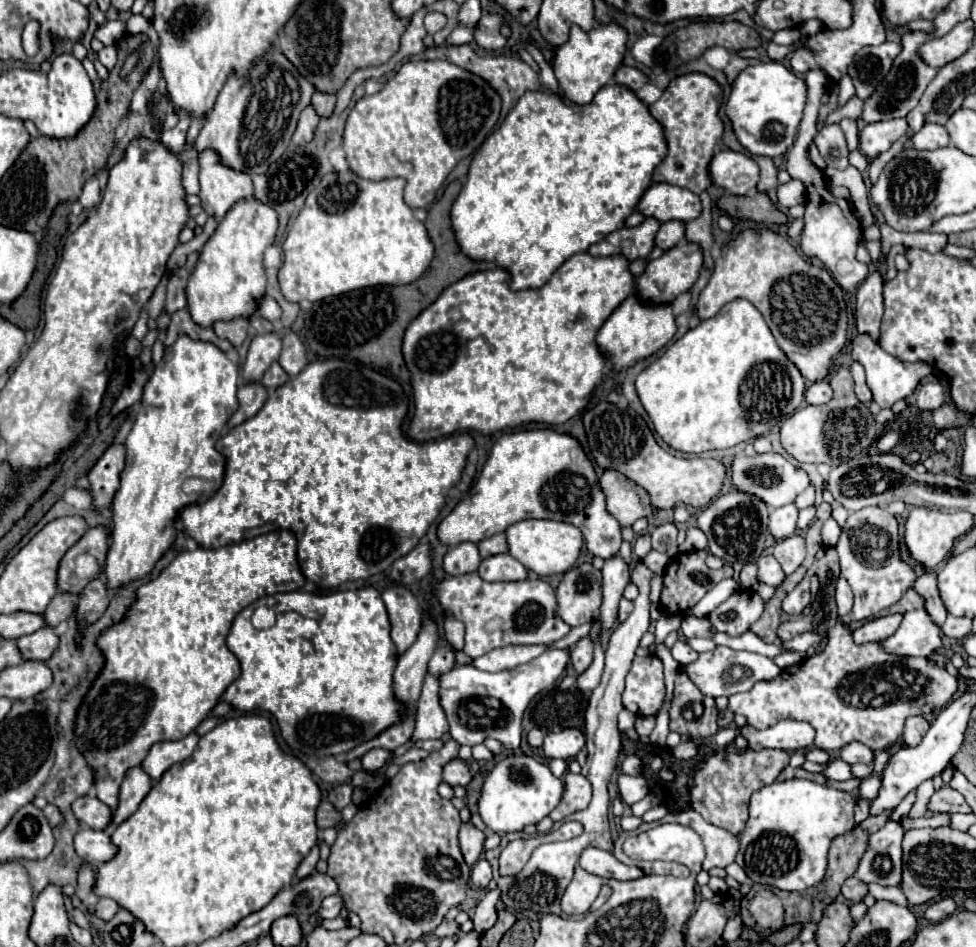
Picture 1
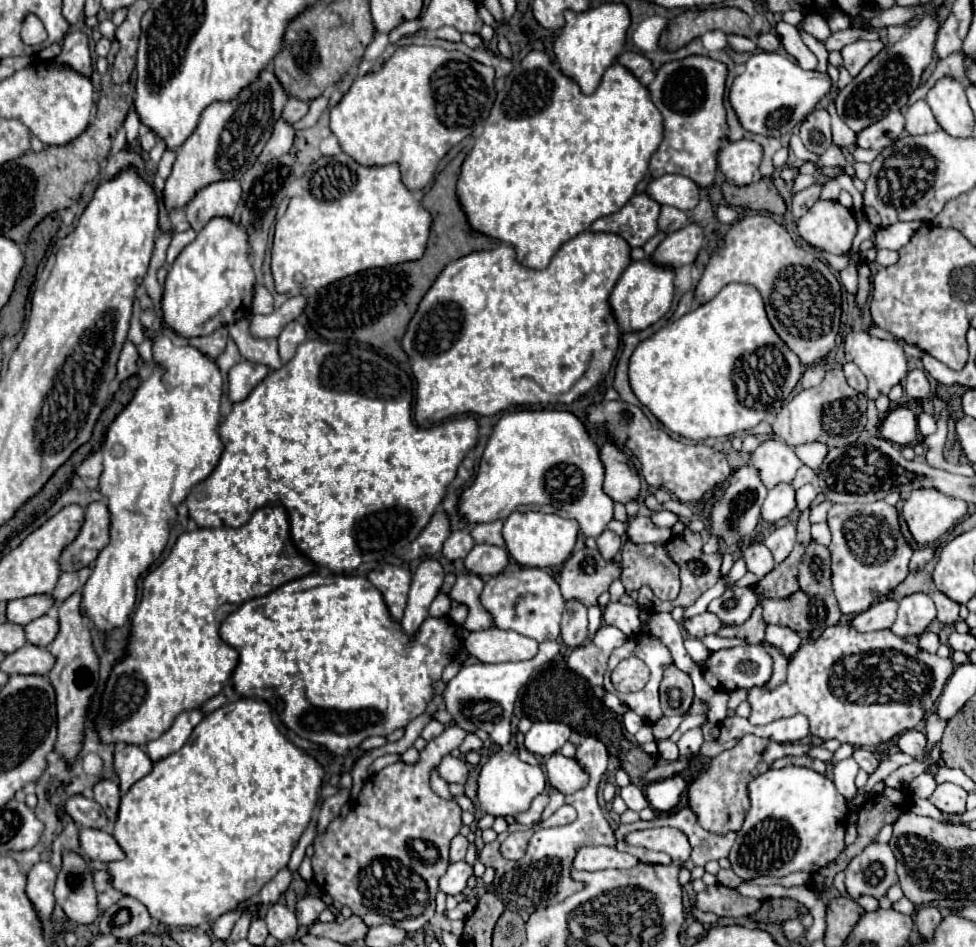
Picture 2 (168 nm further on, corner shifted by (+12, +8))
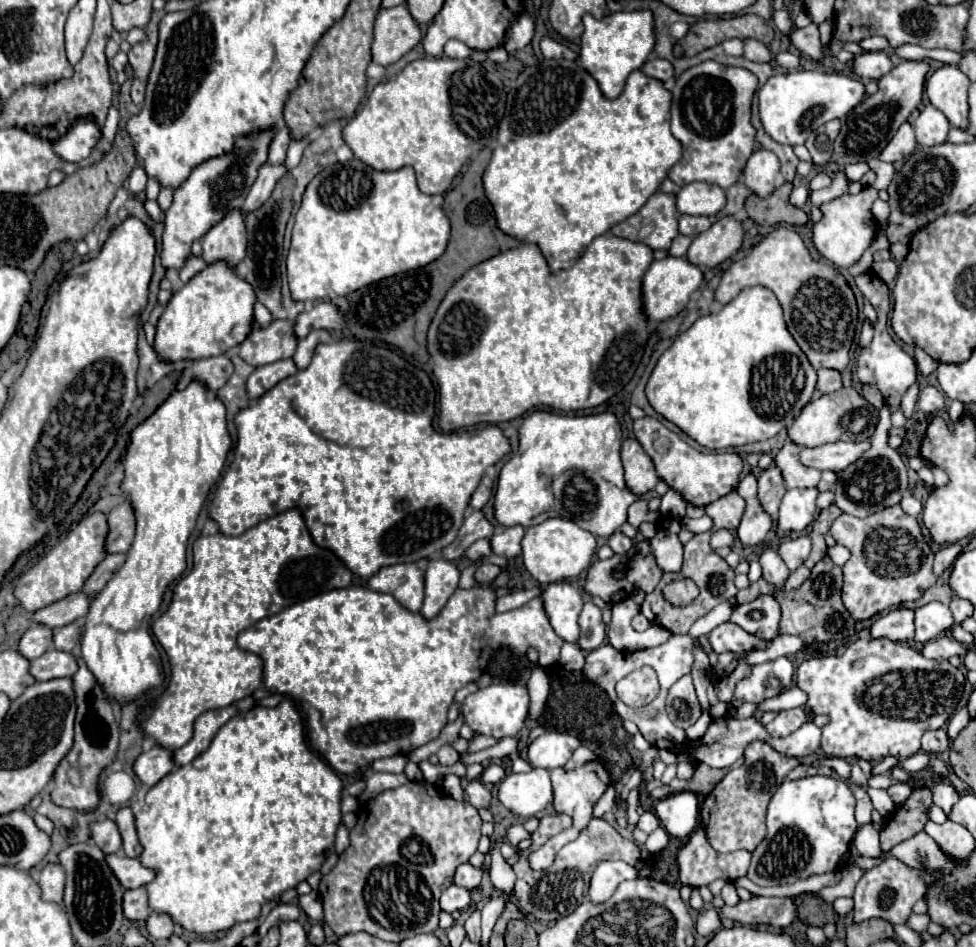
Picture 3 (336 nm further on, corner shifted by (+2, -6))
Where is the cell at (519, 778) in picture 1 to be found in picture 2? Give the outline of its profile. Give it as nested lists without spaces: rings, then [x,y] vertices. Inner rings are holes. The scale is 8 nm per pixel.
[[[496,752],[488,758],[488,762],[482,766],[478,776],[478,800],[486,814],[492,816],[514,816],[522,810],[526,810],[534,796],[538,796],[544,790],[546,776],[540,766],[532,766],[522,762],[514,752]]]

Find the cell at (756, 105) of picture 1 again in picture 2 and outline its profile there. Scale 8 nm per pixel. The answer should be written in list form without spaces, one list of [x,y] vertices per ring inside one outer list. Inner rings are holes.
[[[758,52],[750,56],[746,70],[734,78],[730,88],[730,104],[746,130],[784,138],[816,108],[824,96],[828,96],[830,88],[832,80],[828,74],[818,70],[804,70],[796,60],[790,60],[778,52]]]

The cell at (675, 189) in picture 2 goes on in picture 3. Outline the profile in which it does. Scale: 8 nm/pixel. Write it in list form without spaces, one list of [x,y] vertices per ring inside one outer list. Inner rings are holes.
[[[706,182],[686,184],[676,194],[676,208],[680,214],[716,216],[724,208],[724,204],[726,204],[724,190]]]

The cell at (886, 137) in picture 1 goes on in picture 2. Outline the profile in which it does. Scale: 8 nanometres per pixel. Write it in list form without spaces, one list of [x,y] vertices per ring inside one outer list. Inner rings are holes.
[[[890,112],[886,118],[878,120],[874,126],[868,126],[858,134],[858,146],[860,148],[874,148],[882,150],[890,144],[894,144],[900,134],[904,132],[904,116],[902,112]]]

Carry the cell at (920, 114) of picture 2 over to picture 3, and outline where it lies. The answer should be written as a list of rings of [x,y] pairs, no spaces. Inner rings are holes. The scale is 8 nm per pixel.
[[[928,104],[920,112],[920,116],[914,124],[914,130],[916,130],[916,140],[920,146],[936,146],[936,144],[946,142],[950,122],[946,120],[946,116],[940,110],[936,110],[932,104]]]

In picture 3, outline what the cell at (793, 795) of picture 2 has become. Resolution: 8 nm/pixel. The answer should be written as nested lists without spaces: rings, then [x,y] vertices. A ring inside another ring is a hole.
[[[808,776],[784,780],[774,792],[766,814],[766,838],[752,852],[748,878],[758,886],[784,886],[814,874],[836,872],[844,866],[852,836],[858,828],[854,820],[854,796],[844,780]]]

